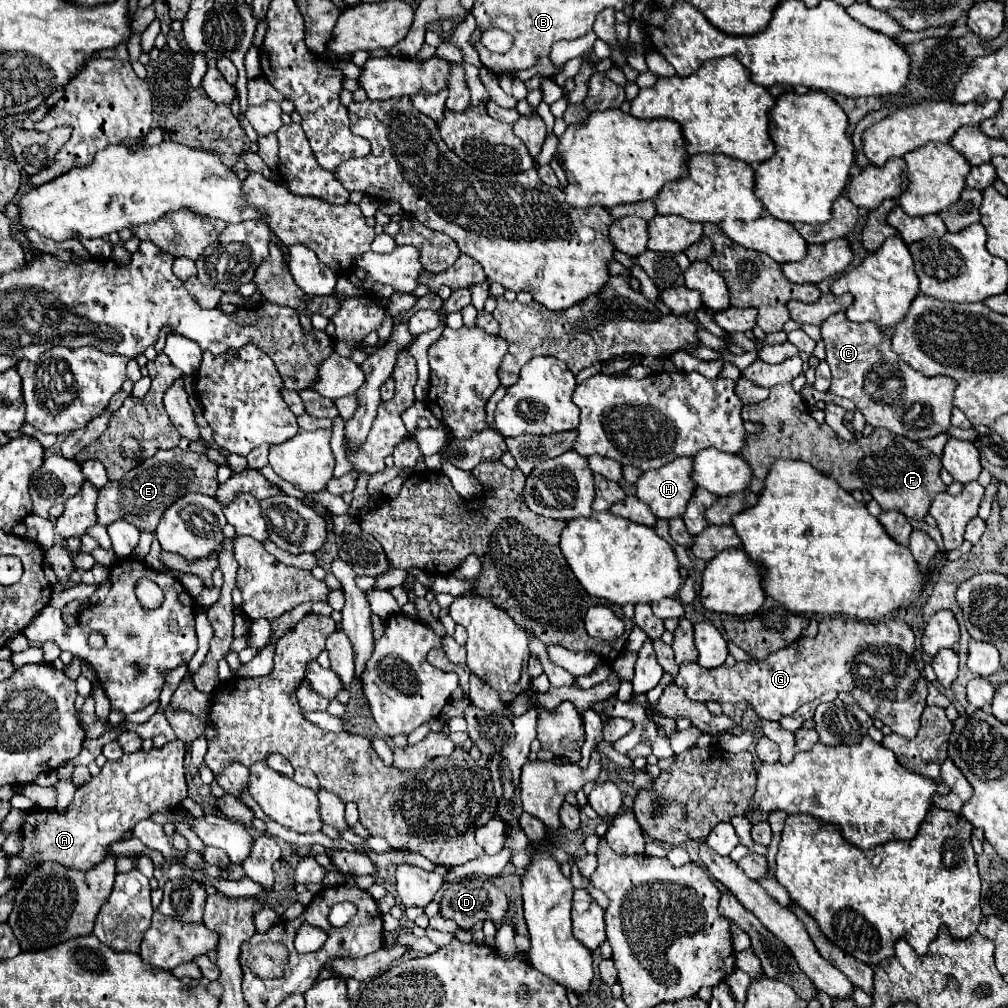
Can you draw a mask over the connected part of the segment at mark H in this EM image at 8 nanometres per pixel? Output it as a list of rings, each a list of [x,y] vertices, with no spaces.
[[[676,458],[658,470],[646,470],[636,482],[636,496],[650,506],[656,518],[672,520],[674,516],[682,516],[688,500],[692,498],[692,492],[696,490],[696,482],[692,480],[692,466],[694,466],[692,458]]]

